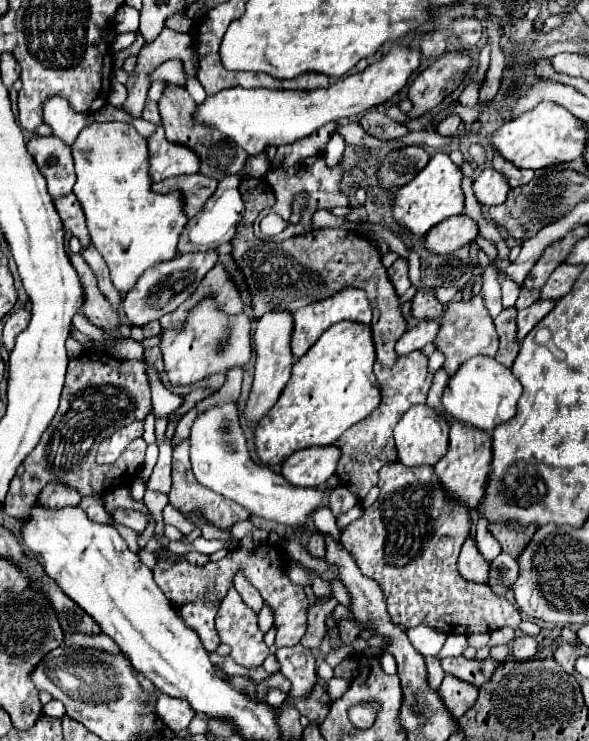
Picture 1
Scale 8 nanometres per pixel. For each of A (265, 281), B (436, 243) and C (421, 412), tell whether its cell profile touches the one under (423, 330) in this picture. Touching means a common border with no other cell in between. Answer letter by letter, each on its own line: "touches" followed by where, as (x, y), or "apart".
A: touches (396, 342)
B: apart
C: apart

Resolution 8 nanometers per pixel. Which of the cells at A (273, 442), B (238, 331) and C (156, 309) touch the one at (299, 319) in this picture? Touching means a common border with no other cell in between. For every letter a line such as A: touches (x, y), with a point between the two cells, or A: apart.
A: touches (328, 328)
B: apart
C: apart

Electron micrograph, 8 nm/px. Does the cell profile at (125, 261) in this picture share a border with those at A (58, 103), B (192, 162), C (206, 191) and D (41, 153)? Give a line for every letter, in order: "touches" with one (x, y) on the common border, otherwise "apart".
A: touches (80, 131)
B: touches (148, 160)
C: touches (171, 192)
D: touches (73, 167)

